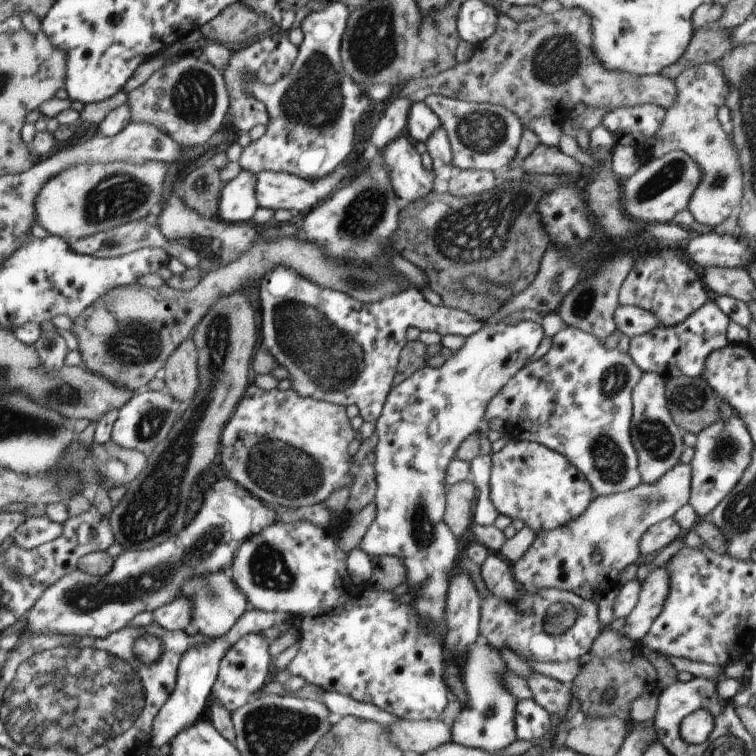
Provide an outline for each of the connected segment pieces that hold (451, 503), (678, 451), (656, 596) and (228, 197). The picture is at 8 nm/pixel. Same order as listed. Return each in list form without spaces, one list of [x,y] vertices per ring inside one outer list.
[[[470,479],[447,487],[444,522],[458,540],[473,523],[472,504],[476,499],[476,486]]]
[[[643,372],[640,382],[632,391],[633,415],[630,436],[637,452],[641,480],[646,484],[658,482],[658,478],[662,478],[668,470],[672,470],[687,448],[682,442],[685,430],[674,422],[666,404],[665,381],[666,379],[659,374]]]
[[[667,565],[653,568],[641,583],[641,591],[634,610],[626,617],[626,626],[619,630],[626,638],[639,643],[662,612],[670,594],[670,570]]]
[[[240,170],[240,174],[222,187],[217,218],[230,224],[252,222],[258,209],[256,200],[256,173]]]

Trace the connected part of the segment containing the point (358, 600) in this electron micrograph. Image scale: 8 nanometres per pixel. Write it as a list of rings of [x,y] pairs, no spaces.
[[[278,522],[272,526],[268,526],[268,528],[262,530],[260,534],[254,534],[254,536],[248,538],[246,542],[242,542],[242,546],[238,546],[238,550],[234,552],[234,562],[232,562],[233,581],[240,589],[240,592],[246,597],[250,608],[268,612],[282,610],[282,612],[286,612],[286,614],[292,614],[292,617],[296,620],[300,628],[300,648],[298,648],[298,653],[284,670],[274,672],[273,677],[276,679],[276,682],[280,682],[282,686],[286,687],[289,678],[302,676],[306,685],[318,686],[328,692],[346,694],[346,696],[351,696],[358,702],[374,704],[374,706],[378,706],[378,708],[384,710],[384,712],[395,714],[399,719],[409,721],[440,719],[444,708],[446,708],[448,704],[451,704],[448,690],[446,690],[446,684],[442,682],[442,670],[444,670],[442,640],[440,640],[438,636],[434,636],[432,630],[430,630],[430,632],[424,632],[422,620],[418,618],[418,612],[412,608],[411,604],[402,604],[402,602],[398,600],[399,596],[394,594],[394,592],[376,590],[376,588],[372,588],[369,584],[354,584],[350,580],[350,575],[348,575],[348,570],[346,569],[347,556],[348,553],[338,548],[333,533],[324,528],[320,528],[320,526],[316,526],[316,524],[312,524],[312,522],[294,522],[294,524]]]

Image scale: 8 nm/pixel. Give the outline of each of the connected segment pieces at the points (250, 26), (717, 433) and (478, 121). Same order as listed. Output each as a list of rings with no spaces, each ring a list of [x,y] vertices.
[[[238,1],[227,6],[216,18],[202,27],[203,41],[222,43],[250,42],[251,37],[267,32],[273,22],[264,15],[252,12]]]
[[[732,413],[730,418],[724,418],[706,426],[702,432],[696,435],[694,457],[689,463],[692,468],[691,493],[689,504],[694,508],[700,519],[707,519],[708,515],[734,490],[737,482],[740,482],[744,470],[750,464],[750,454],[754,450],[754,442],[750,432],[746,430],[746,424],[738,414]]]
[[[430,95],[424,102],[438,116],[448,134],[455,170],[496,172],[502,166],[511,166],[525,128],[520,119],[505,106],[454,100],[438,95]]]

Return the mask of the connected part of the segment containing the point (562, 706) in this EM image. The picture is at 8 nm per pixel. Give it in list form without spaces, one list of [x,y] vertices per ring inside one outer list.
[[[532,672],[526,678],[534,700],[552,716],[558,714],[560,721],[566,718],[573,692],[571,688],[564,685],[563,682],[558,682],[553,678],[548,678],[539,672]]]

